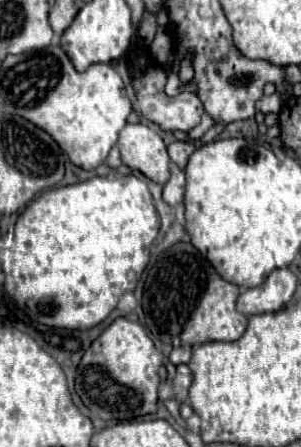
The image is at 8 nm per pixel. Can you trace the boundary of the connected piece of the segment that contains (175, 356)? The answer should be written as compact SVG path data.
M179 346L178 348L173 348L169 356L170 363L175 366L179 364L188 364L191 360L191 348L189 346Z

